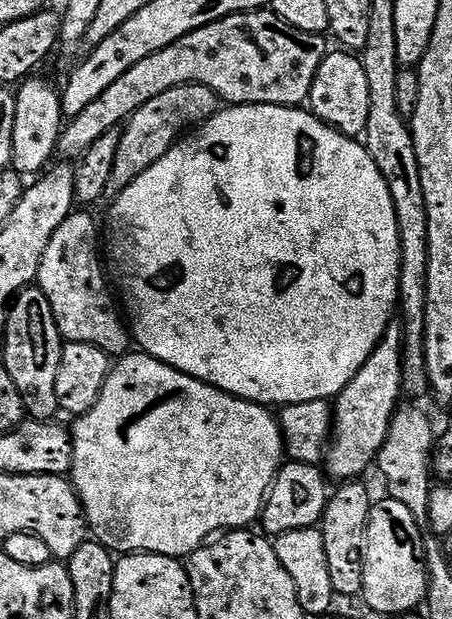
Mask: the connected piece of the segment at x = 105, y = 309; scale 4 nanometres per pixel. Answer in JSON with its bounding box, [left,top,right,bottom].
[39,212,131,356]

